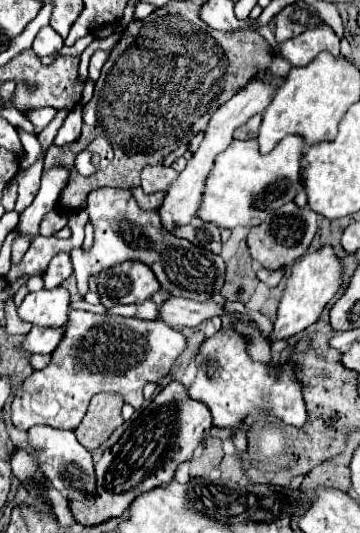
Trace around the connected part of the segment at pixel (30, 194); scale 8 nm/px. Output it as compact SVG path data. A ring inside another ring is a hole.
M34 163L16 179L16 183L18 183L16 211L26 209L34 201L34 197L38 193L38 185L40 185L40 175L42 175L42 163Z

